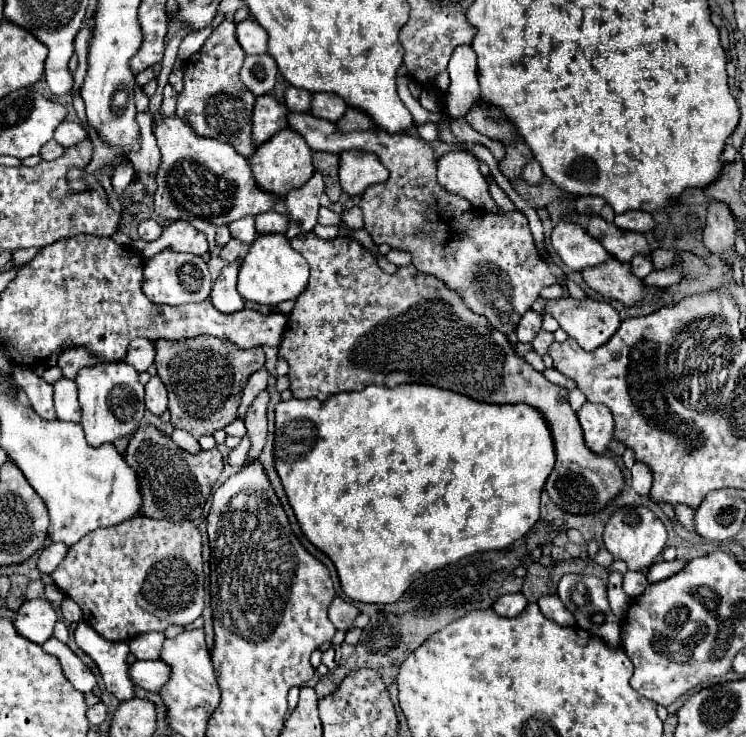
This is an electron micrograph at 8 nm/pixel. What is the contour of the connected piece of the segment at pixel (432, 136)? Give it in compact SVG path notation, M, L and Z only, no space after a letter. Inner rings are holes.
M426 121L424 125L418 125L416 131L424 141L436 141L438 139L438 127L432 121Z

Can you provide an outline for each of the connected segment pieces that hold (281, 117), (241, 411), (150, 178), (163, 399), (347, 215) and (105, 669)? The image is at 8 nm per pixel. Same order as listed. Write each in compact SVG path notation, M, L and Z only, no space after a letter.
M270 95L256 97L254 105L254 125L252 125L252 137L254 137L254 147L262 145L264 141L270 139L270 135L282 131L288 127L286 123L286 105L278 103Z
M266 369L256 371L256 373L248 379L248 383L246 383L246 387L244 387L244 395L242 395L240 407L238 407L238 417L240 417L240 419L246 417L246 409L250 407L252 399L254 399L260 391L266 389L266 379L268 379L268 371L266 371Z
M138 112L136 123L140 127L140 149L129 154L129 160L134 165L134 177L146 185L146 191L152 195L156 189L156 169L160 161L160 151L156 147L156 137L152 133L152 115Z
M154 375L150 379L150 383L146 385L146 407L154 413L154 415L162 415L168 409L168 395L166 395L166 387L160 381L158 375Z
M352 207L350 211L344 211L344 213L342 213L342 219L344 219L344 223L346 223L350 229L362 229L362 227L364 227L364 219L362 219L360 207Z
M84 621L74 631L78 647L96 663L100 669L104 687L120 701L134 697L134 683L128 677L128 653L130 647L124 641L106 641Z

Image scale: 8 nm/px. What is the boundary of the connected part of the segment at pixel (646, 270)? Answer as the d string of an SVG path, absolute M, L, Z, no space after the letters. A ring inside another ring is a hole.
M636 255L632 259L632 273L638 277L638 279L644 279L646 275L649 275L653 270L653 263L651 256Z

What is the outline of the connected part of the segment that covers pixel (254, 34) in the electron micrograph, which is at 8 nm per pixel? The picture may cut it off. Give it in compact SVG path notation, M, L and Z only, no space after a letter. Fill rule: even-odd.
M244 19L236 23L236 39L244 53L248 55L262 55L266 53L268 45L268 33L258 25L254 19Z

